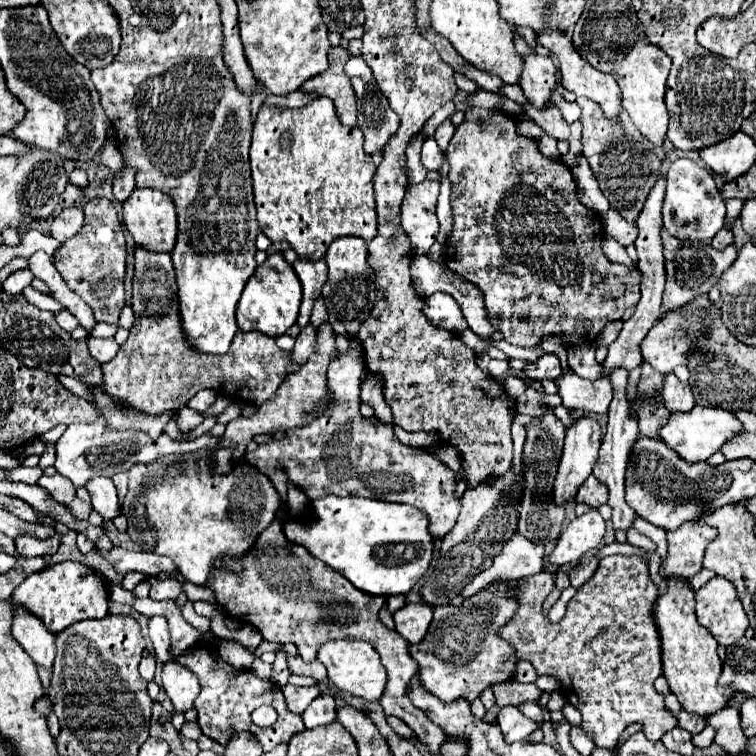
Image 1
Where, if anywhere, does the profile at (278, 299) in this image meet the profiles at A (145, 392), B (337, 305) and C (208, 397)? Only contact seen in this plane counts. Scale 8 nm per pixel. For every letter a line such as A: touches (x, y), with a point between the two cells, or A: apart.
A: touches (257, 331)
B: apart
C: apart

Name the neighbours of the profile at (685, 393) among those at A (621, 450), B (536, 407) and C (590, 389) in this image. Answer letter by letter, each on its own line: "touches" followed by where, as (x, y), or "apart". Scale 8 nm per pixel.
A: apart
B: apart
C: apart

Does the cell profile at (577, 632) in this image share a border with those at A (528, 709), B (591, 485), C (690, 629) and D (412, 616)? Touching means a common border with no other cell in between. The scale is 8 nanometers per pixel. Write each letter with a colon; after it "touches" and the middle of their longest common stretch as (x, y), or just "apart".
A: apart
B: apart
C: touches (658, 634)
D: apart

